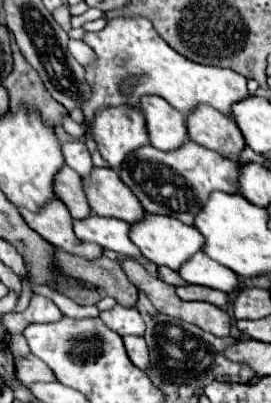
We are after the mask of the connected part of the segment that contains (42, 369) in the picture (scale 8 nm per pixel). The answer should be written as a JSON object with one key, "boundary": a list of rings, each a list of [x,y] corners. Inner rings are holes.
{"boundary":[[[34,355],[18,359],[16,361],[16,371],[18,371],[20,381],[26,387],[30,387],[34,383],[52,383],[52,381],[56,381],[54,371],[50,371],[50,367],[46,367],[46,363],[42,363],[42,359],[38,359]]]}

